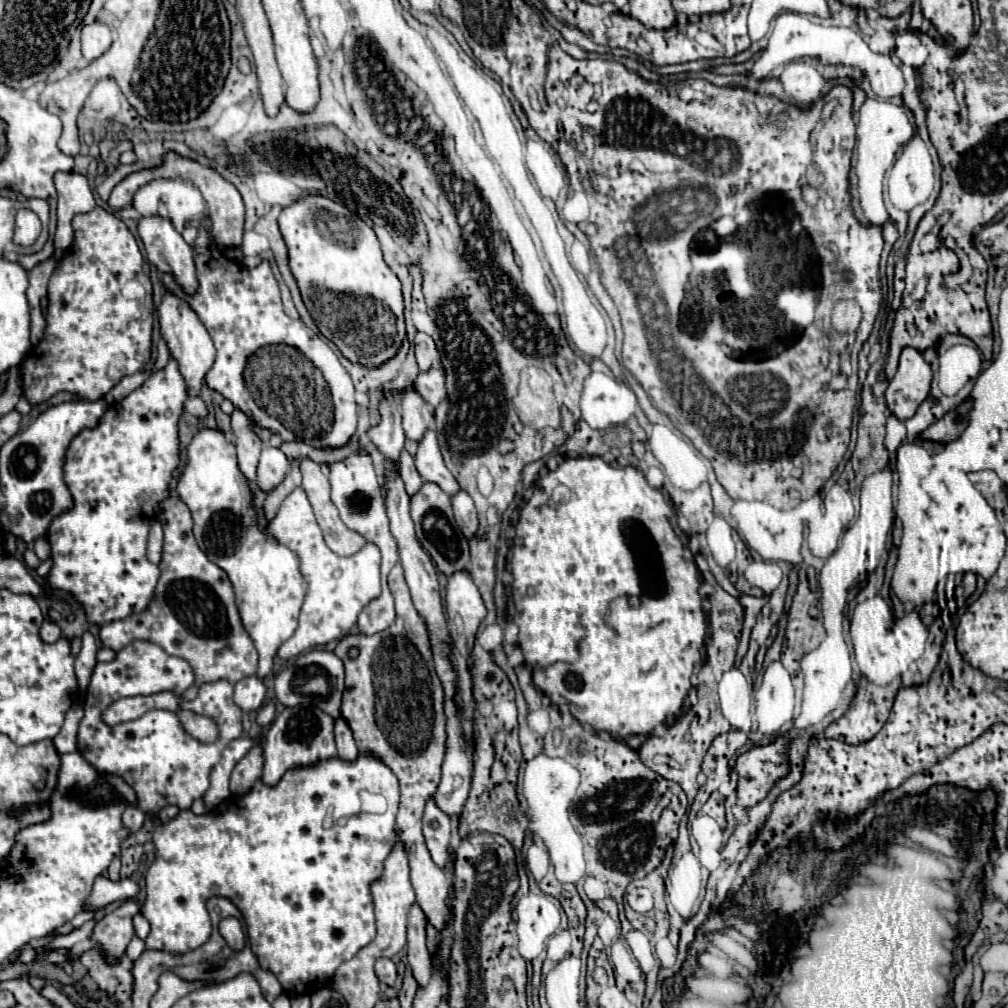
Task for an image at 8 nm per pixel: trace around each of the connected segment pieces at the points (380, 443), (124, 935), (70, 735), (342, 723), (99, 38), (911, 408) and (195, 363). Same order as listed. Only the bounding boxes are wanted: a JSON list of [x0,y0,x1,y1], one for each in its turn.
[[367,391,405,459],[93,899,141,959],[53,707,83,753],[335,717,357,761],[81,21,111,61],[885,347,931,421],[157,291,215,395]]

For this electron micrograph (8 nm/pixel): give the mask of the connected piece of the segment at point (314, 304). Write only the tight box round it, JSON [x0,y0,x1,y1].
[279,195,405,367]

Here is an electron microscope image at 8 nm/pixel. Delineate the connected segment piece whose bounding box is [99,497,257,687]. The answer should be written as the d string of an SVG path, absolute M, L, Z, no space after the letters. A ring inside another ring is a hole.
M167 497L159 503L157 517L163 525L163 557L159 563L161 579L155 589L155 597L147 611L129 615L121 621L111 621L101 627L103 647L119 651L133 641L151 641L165 649L165 653L185 659L195 673L195 687L225 679L237 683L257 673L257 651L249 633L243 629L233 585L227 573L217 567L199 549L193 537L193 519L189 507L177 499Z

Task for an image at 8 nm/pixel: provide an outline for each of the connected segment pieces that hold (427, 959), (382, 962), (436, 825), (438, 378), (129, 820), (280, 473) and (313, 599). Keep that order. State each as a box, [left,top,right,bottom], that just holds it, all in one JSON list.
[[407,903,431,985],[375,957,397,985],[423,797,451,867],[413,365,445,405],[123,801,145,831],[257,447,289,491],[267,487,381,659]]

